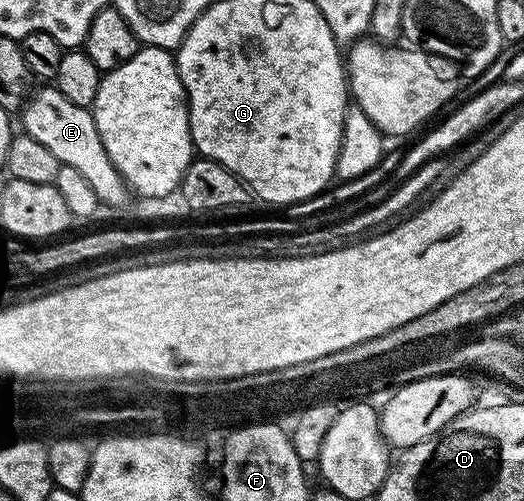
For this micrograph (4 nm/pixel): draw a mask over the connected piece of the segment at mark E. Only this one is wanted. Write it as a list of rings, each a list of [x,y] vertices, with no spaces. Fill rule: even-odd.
[[[44,85],[41,91],[33,90],[29,94],[23,108],[24,115],[23,134],[34,137],[41,145],[46,145],[54,157],[63,166],[78,169],[86,182],[98,193],[101,204],[107,207],[120,207],[130,196],[130,188],[123,177],[114,169],[106,149],[100,144],[98,125],[94,121],[91,110],[86,107],[74,105],[74,101],[66,101],[62,93],[55,86]]]

